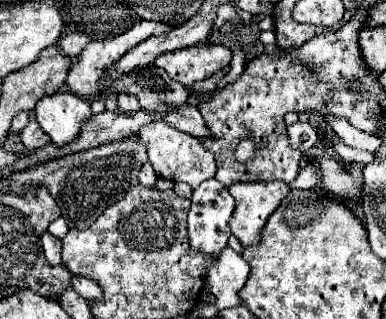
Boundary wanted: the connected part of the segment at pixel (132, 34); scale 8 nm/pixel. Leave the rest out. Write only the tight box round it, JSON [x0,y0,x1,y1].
[66,20,176,100]

